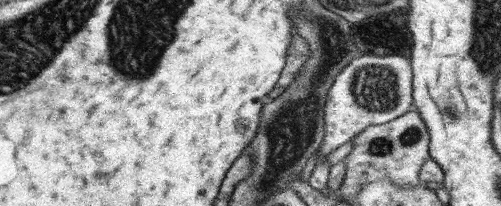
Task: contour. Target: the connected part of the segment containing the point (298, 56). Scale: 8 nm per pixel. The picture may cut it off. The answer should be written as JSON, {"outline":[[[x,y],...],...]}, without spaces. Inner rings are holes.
{"outline":[[[296,31],[293,32],[293,37],[295,40],[293,40],[293,44],[291,44],[291,48],[289,48],[287,66],[285,66],[280,76],[280,81],[276,84],[274,91],[268,95],[273,100],[278,99],[280,95],[288,92],[288,88],[296,81],[296,76],[301,72],[301,68],[303,68],[309,56],[307,42],[304,42],[304,38]]]}

